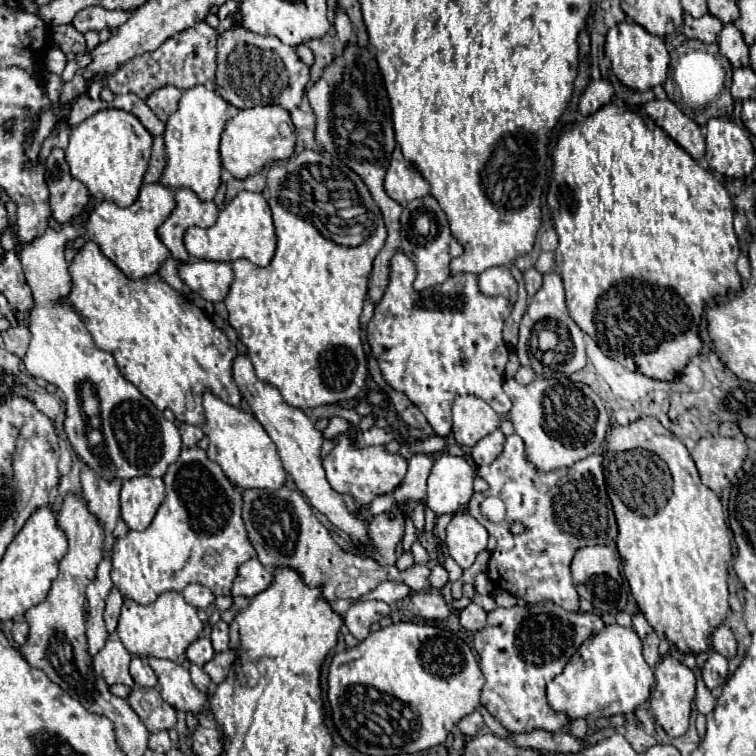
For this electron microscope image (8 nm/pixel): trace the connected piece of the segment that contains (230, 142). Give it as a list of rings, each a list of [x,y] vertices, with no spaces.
[[[264,105],[264,107],[242,109],[226,123],[226,129],[222,133],[222,141],[220,141],[222,165],[236,179],[244,179],[260,171],[270,161],[290,159],[294,153],[294,145],[296,145],[296,131],[290,113],[284,111],[284,107]]]

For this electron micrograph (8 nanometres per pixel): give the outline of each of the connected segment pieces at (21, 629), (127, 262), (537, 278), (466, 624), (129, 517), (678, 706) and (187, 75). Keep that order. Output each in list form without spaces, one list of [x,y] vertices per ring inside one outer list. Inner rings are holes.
[[[16,621],[14,627],[12,627],[12,637],[18,645],[24,645],[26,637],[28,637],[28,623],[26,621]]]
[[[144,183],[140,187],[138,199],[130,207],[118,207],[112,201],[102,201],[96,205],[96,209],[90,213],[90,219],[86,221],[86,235],[78,237],[72,247],[80,249],[84,241],[96,241],[102,253],[124,271],[130,279],[142,279],[160,269],[164,259],[170,257],[168,247],[158,237],[158,227],[170,217],[172,209],[176,207],[172,189],[160,185],[160,183]]]
[[[534,267],[528,269],[528,271],[524,273],[524,287],[526,287],[526,291],[528,291],[528,297],[532,297],[532,295],[542,287],[542,273],[536,271]]]
[[[470,603],[460,611],[460,625],[468,631],[480,631],[486,625],[486,611],[480,605]]]
[[[132,477],[124,481],[122,493],[120,493],[120,505],[122,505],[122,519],[126,525],[134,531],[144,531],[160,503],[164,501],[164,481],[158,477]]]
[[[664,655],[654,667],[654,675],[656,675],[656,687],[650,695],[652,715],[656,717],[656,721],[664,727],[664,731],[668,735],[680,737],[688,729],[690,703],[696,693],[696,673],[692,669],[688,669],[686,665],[682,665],[674,655]]]
[[[200,21],[194,27],[188,27],[176,35],[168,37],[158,49],[138,55],[134,59],[130,59],[128,63],[120,65],[106,79],[106,85],[114,95],[134,93],[140,99],[146,99],[152,91],[156,91],[164,85],[174,85],[174,87],[186,91],[194,85],[212,83],[214,73],[216,73],[216,39],[218,39],[218,31],[212,29],[206,21]]]

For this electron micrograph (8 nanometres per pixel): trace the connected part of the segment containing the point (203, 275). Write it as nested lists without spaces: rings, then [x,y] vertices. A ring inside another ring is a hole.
[[[196,259],[192,263],[182,265],[180,279],[200,297],[206,301],[218,303],[224,301],[228,295],[230,283],[234,279],[230,263],[216,263],[216,261],[202,261]]]

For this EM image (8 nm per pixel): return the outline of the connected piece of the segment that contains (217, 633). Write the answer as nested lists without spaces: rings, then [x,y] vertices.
[[[218,621],[214,627],[212,627],[212,645],[214,645],[214,651],[220,653],[220,651],[228,651],[228,623],[224,621]]]

